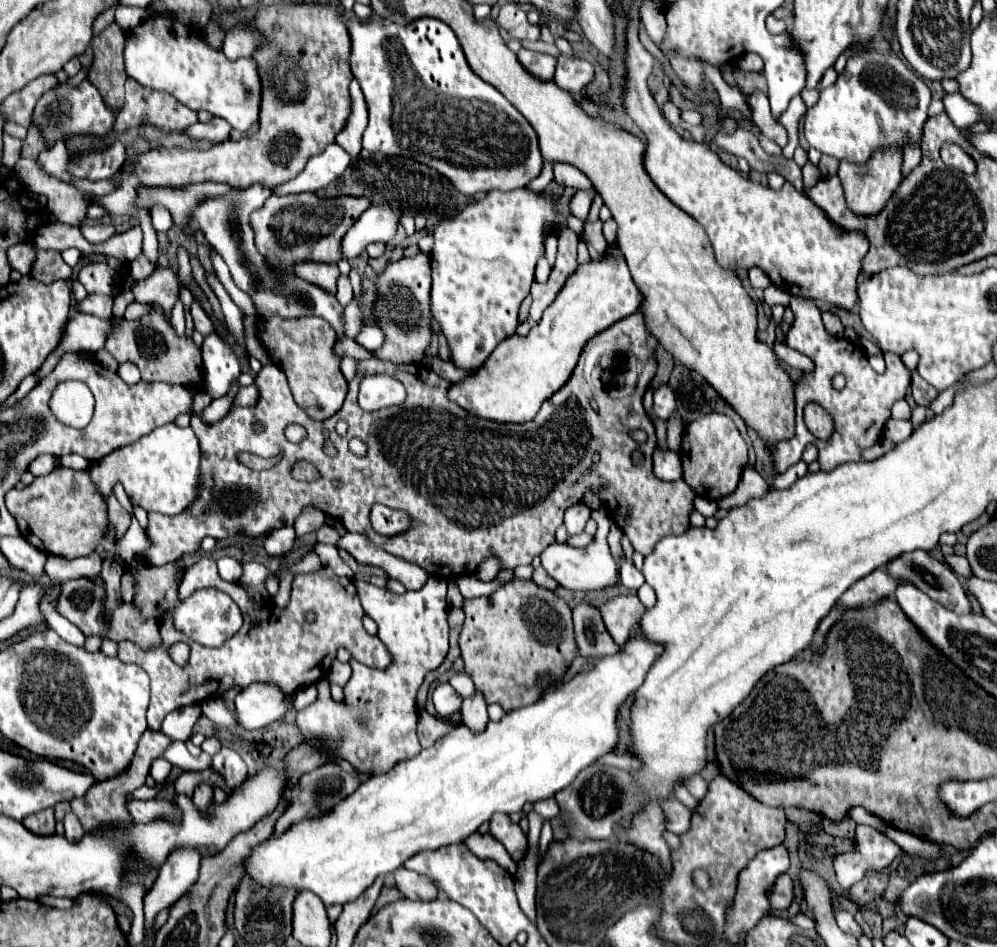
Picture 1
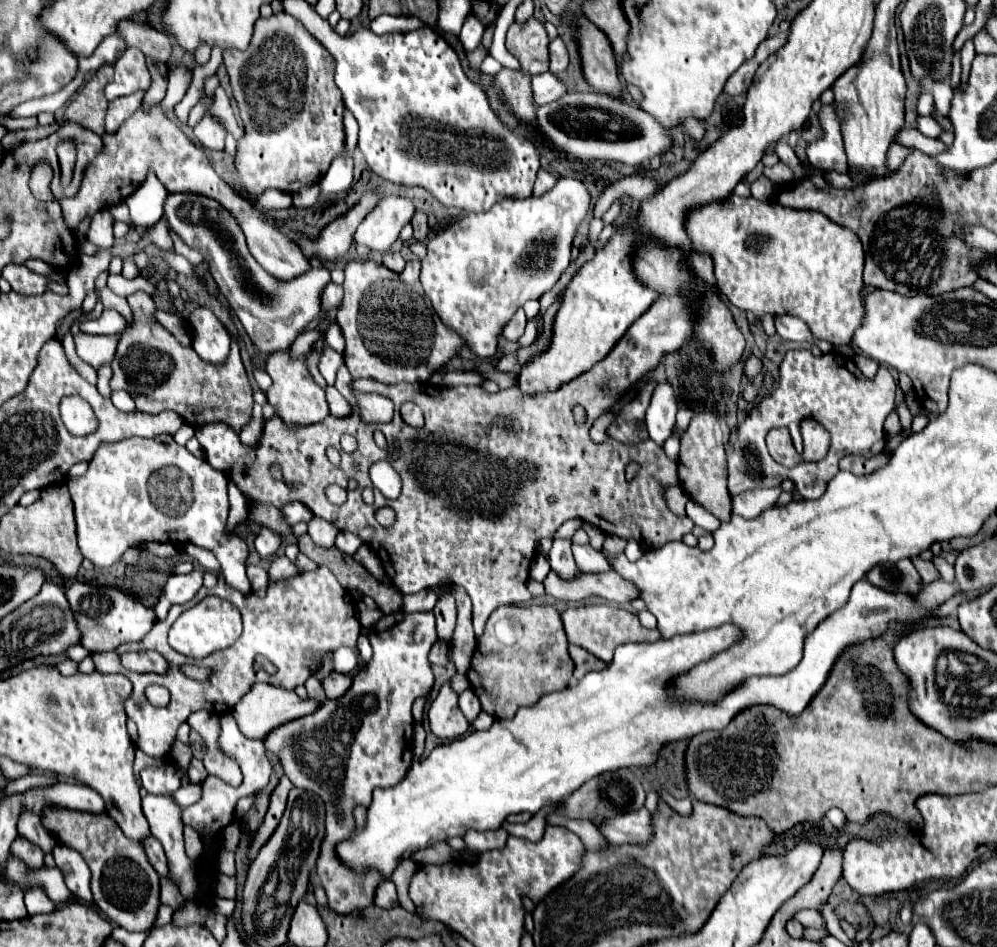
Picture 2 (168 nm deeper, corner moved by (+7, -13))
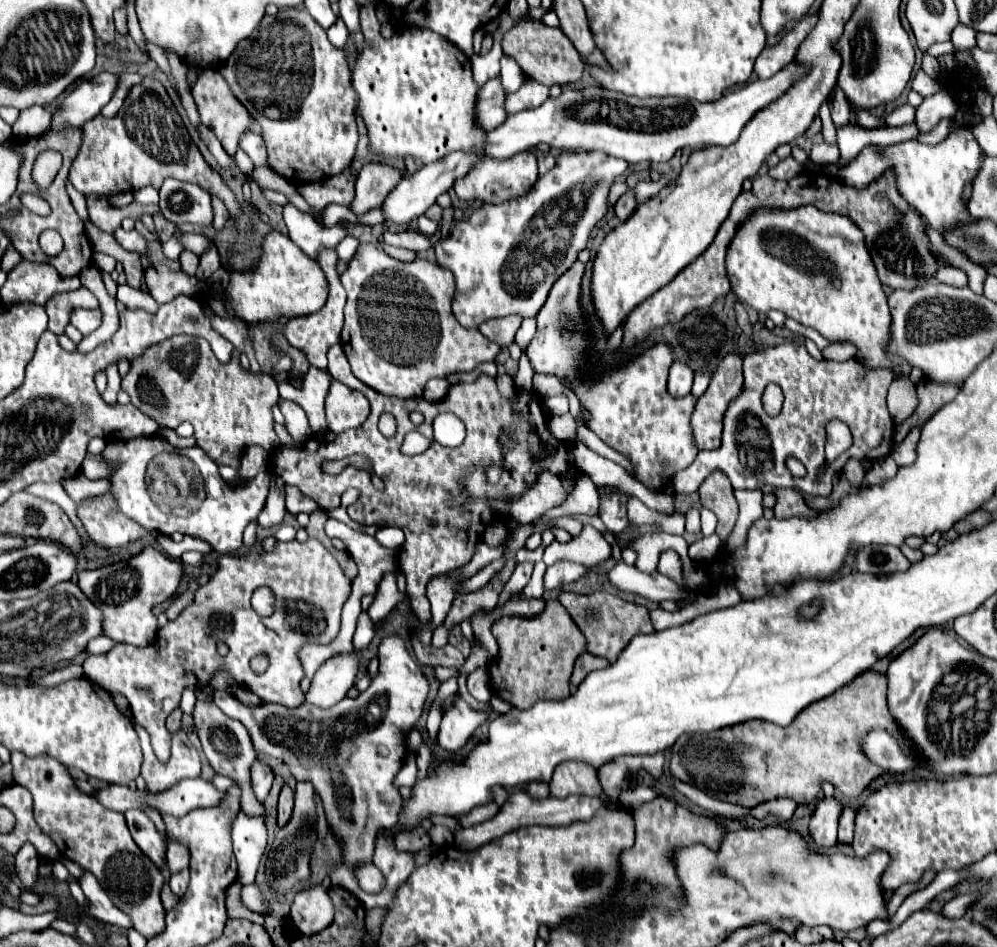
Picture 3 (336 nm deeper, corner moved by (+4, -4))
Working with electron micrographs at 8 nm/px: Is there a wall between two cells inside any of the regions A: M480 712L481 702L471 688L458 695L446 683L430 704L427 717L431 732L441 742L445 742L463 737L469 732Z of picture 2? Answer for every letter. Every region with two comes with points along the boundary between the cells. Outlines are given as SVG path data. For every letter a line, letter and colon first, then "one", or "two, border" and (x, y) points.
A: two, border (459, 695), (459, 709), (471, 726)

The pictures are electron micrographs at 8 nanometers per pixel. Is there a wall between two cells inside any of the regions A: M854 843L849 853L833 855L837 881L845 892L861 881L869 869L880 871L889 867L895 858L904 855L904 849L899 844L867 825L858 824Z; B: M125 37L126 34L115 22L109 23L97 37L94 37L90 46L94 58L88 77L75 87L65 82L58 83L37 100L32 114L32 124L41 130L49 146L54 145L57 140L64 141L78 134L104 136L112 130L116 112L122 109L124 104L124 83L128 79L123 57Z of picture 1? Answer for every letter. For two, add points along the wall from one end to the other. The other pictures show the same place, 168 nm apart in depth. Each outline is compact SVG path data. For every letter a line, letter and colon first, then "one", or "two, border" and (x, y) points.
A: one
B: two, border (86, 79), (97, 89), (102, 100), (116, 111)

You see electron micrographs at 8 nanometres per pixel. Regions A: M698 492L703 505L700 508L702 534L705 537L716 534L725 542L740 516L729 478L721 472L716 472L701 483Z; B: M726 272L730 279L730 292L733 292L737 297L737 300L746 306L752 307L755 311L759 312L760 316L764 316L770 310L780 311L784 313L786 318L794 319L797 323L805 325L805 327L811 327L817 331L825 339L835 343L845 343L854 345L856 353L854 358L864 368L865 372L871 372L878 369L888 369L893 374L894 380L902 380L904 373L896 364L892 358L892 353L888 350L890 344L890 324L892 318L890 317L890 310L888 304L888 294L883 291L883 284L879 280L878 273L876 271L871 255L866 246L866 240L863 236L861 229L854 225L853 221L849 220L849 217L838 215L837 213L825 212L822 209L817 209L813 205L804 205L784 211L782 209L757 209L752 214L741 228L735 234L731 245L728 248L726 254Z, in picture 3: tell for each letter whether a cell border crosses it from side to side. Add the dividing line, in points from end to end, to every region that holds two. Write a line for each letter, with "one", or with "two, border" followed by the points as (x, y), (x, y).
A: two, border (702, 507), (705, 506), (715, 515), (715, 533)
B: one

